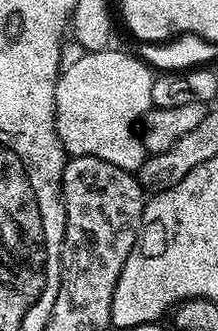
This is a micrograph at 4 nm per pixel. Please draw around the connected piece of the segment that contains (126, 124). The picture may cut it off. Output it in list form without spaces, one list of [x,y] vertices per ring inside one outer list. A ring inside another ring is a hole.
[[[107,49],[87,51],[79,55],[75,63],[65,64],[64,70],[58,76],[54,94],[54,124],[58,126],[62,146],[66,148],[67,156],[100,157],[100,161],[108,161],[120,169],[136,173],[148,154],[142,143],[140,124],[152,106],[152,81],[155,72],[137,54],[129,55],[126,51]]]

